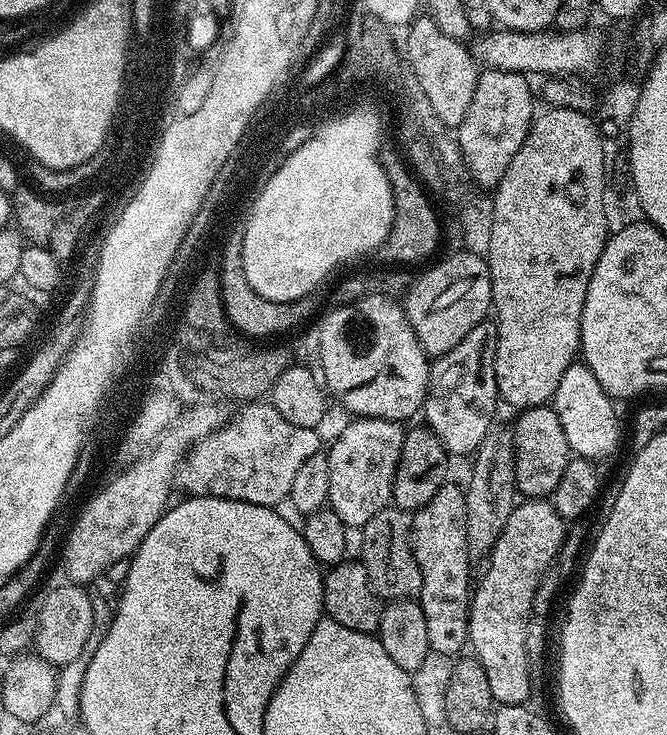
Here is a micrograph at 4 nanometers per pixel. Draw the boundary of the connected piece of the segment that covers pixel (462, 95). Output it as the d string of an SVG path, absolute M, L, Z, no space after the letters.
M427 14L417 15L407 32L406 64L412 76L426 94L431 109L441 123L444 126L459 126L462 118L466 118L466 110L470 110L470 102L474 102L474 90L481 73L475 57L461 41L442 34L439 26Z

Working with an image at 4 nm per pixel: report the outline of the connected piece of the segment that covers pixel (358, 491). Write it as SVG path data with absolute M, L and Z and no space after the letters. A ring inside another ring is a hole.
M362 416L359 418L349 419L349 424L341 430L336 436L336 441L329 448L326 448L328 465L330 466L330 494L328 495L328 504L334 510L334 514L338 514L338 518L342 518L342 522L349 529L363 529L366 522L370 522L370 518L374 518L374 514L378 514L378 510L389 507L392 499L392 483L396 477L396 467L398 466L398 458L402 450L402 442L404 441L405 429L401 427L395 420L383 420L382 418L374 418L373 416Z

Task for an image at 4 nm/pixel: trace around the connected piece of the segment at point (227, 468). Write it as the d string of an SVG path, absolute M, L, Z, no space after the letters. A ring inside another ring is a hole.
M248 402L241 408L244 409L233 420L231 417L215 432L191 445L178 472L179 487L181 484L188 496L213 496L258 506L283 505L302 462L321 451L321 433L286 422L271 402Z

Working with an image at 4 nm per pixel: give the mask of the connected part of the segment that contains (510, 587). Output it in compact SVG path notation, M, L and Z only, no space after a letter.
M528 498L523 502L517 503L515 510L510 514L510 518L506 522L506 526L502 530L502 534L498 534L498 542L494 542L492 553L486 558L488 569L484 572L484 577L480 580L480 585L475 585L474 591L470 596L470 603L468 605L468 642L470 645L471 655L482 666L482 670L486 670L486 679L490 682L490 694L493 701L497 705L502 704L522 704L527 705L531 697L531 684L530 684L530 666L528 665L526 654L526 638L528 621L532 616L532 603L534 602L535 592L538 590L539 582L544 576L544 572L553 564L557 559L560 548L564 544L566 535L566 522L554 510L554 506L544 498Z

